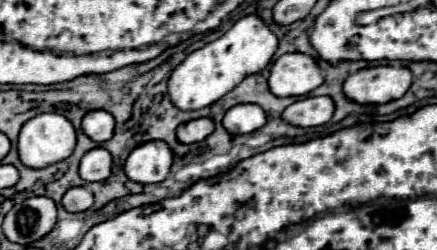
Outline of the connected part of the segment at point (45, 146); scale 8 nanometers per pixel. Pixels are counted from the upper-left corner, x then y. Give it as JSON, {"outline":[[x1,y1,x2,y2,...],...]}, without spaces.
{"outline":[[39,114,19,132,19,158,29,168,45,168,71,156,75,128,61,114]]}

